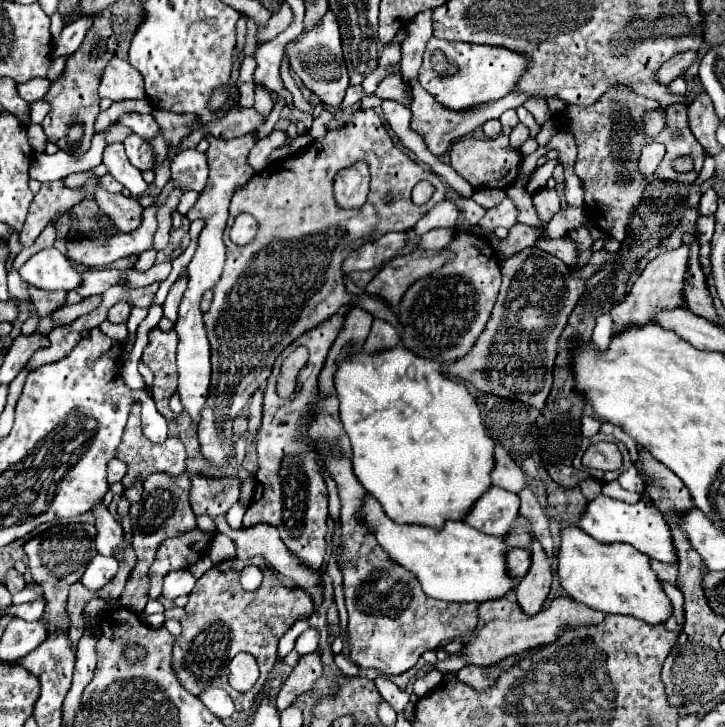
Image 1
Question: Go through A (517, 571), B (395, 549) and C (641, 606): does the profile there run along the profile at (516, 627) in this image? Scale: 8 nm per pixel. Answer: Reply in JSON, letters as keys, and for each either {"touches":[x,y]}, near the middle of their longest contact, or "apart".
{"A":"apart","B":{"touches":[493,599]},"C":{"touches":[586,605]}}

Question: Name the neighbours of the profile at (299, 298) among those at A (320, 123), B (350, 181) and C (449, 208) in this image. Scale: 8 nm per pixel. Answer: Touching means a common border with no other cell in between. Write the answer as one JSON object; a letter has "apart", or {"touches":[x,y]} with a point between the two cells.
{"A":{"touches":[321,138]},"B":{"touches":[368,186]},"C":{"touches":[428,211]}}

